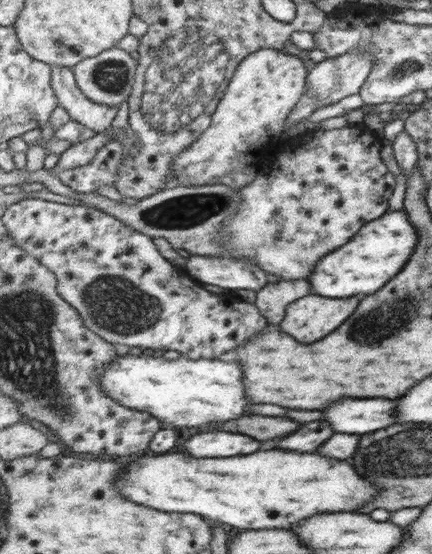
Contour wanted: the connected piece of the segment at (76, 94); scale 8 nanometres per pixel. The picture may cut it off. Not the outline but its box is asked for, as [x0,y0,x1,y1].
[52,66,118,133]

